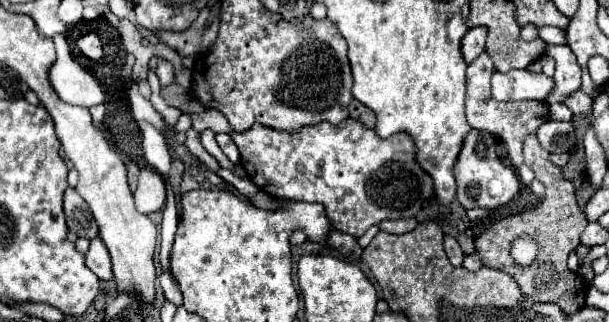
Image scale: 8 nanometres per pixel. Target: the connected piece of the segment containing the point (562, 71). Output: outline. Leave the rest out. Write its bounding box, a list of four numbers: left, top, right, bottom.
[545,46,581,104]

